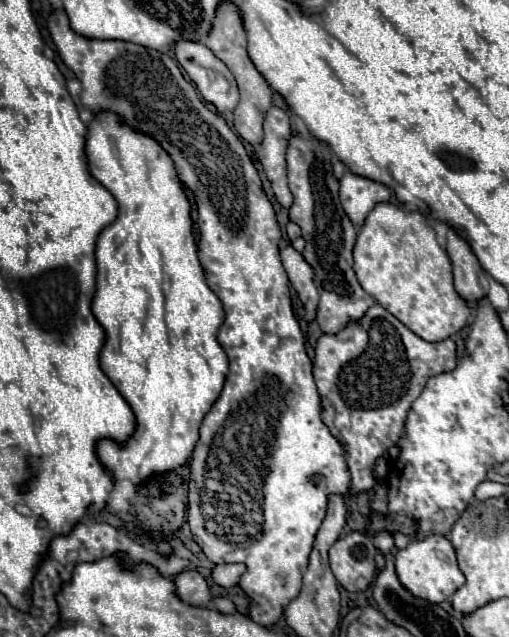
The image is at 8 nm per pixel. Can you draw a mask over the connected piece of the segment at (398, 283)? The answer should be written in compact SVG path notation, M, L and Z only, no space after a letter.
M378 203L358 231L354 245L354 273L360 285L400 319L410 331L426 341L442 341L460 331L470 307L454 289L452 263L438 245L436 231L420 211L404 211L394 203Z

